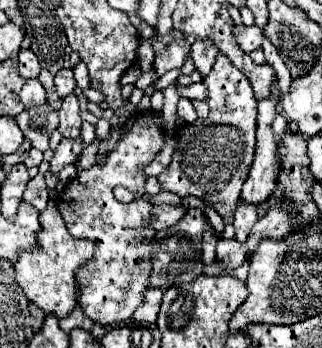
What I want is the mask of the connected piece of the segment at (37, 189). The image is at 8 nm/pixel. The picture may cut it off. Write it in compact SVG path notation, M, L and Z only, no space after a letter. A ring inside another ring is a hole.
M37 174L35 178L29 180L27 188L25 188L25 196L23 196L25 202L33 204L35 208L43 210L45 204L47 204L47 186L45 186L45 178L43 174Z

